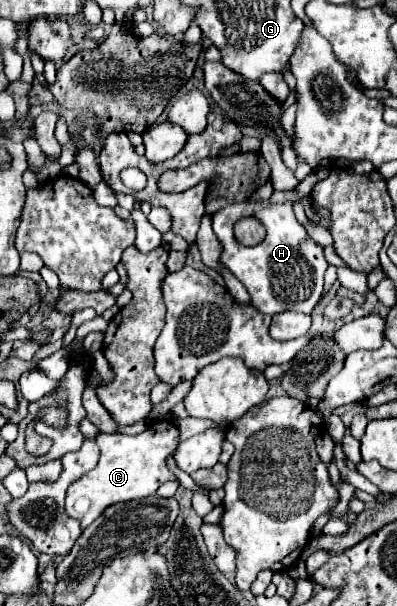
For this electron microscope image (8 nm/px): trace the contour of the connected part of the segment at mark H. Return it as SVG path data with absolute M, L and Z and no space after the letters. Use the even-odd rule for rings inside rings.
M252 201L234 203L212 215L212 227L222 243L220 265L224 265L240 283L248 289L252 297L252 305L264 315L276 315L282 311L300 311L312 313L314 305L322 295L324 271L328 267L324 259L322 247L310 239L308 231L298 223L294 215L294 207L290 201L286 203L270 203L270 201ZM242 217L256 217L266 225L266 239L256 247L244 247L234 239L232 227Z

